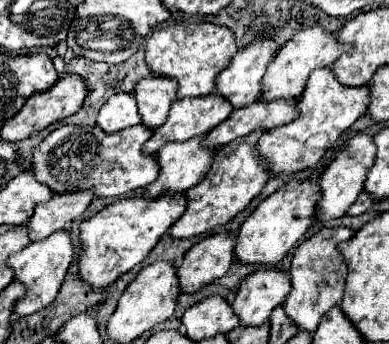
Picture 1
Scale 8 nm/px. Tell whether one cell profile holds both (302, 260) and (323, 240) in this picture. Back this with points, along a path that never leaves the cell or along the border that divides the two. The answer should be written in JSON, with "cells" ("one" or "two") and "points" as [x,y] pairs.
{"cells":"one","points":[[311,249]]}

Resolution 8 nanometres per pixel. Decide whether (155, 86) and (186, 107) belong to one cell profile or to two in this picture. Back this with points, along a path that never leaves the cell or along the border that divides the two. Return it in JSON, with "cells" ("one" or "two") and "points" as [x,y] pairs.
{"cells":"two","points":[[153,130],[156,130],[157,128],[159,128],[159,126],[162,126],[167,121],[171,104],[178,99]]}

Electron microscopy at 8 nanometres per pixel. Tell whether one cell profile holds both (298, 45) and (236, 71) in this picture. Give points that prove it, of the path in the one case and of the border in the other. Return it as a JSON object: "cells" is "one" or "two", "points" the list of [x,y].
{"cells":"two","points":[[258,101],[261,95],[261,80],[263,79],[265,72],[267,71],[267,66],[269,66],[271,60],[275,58],[281,46]]}

